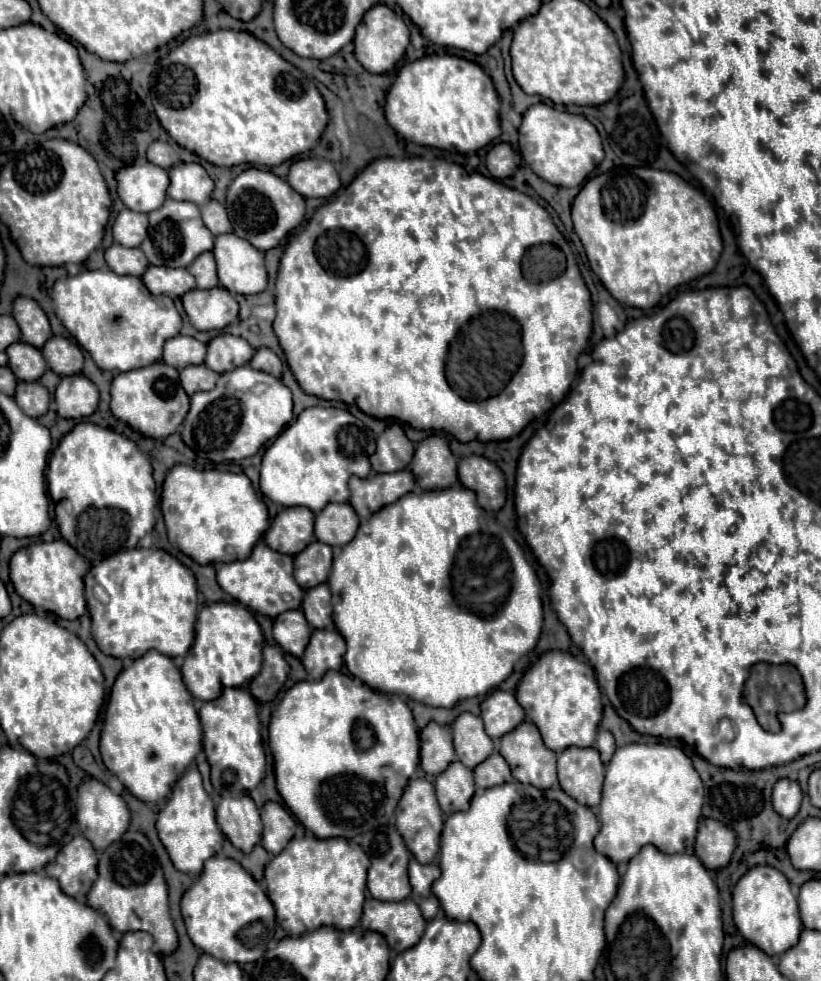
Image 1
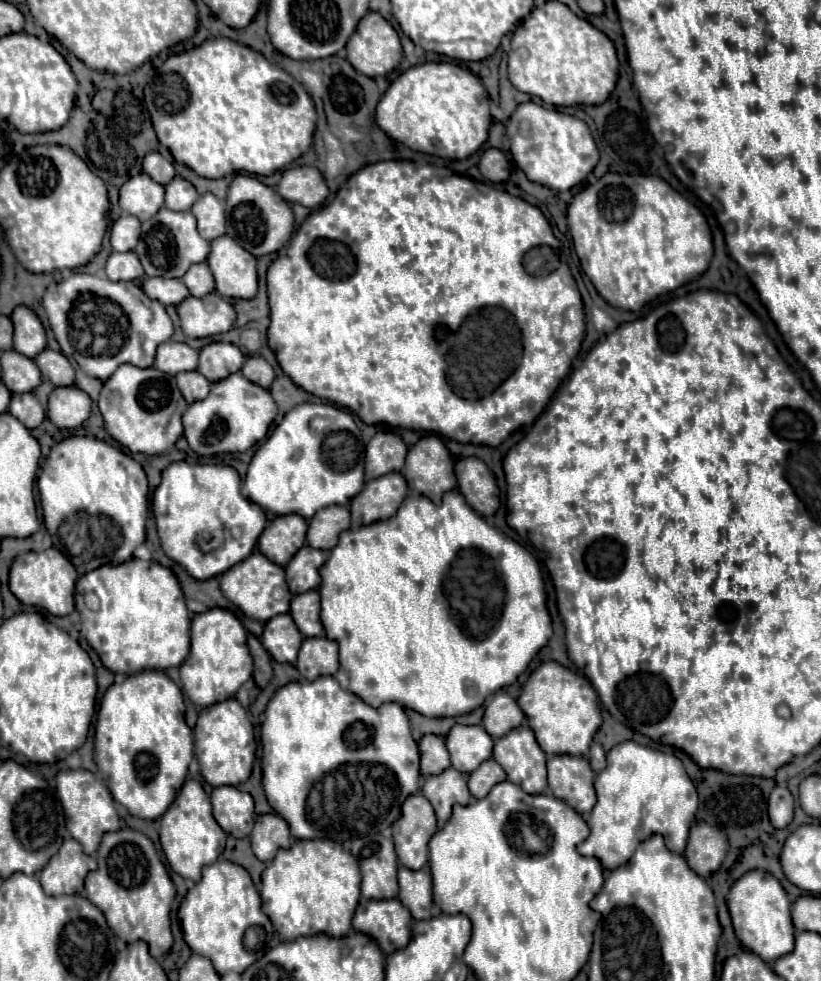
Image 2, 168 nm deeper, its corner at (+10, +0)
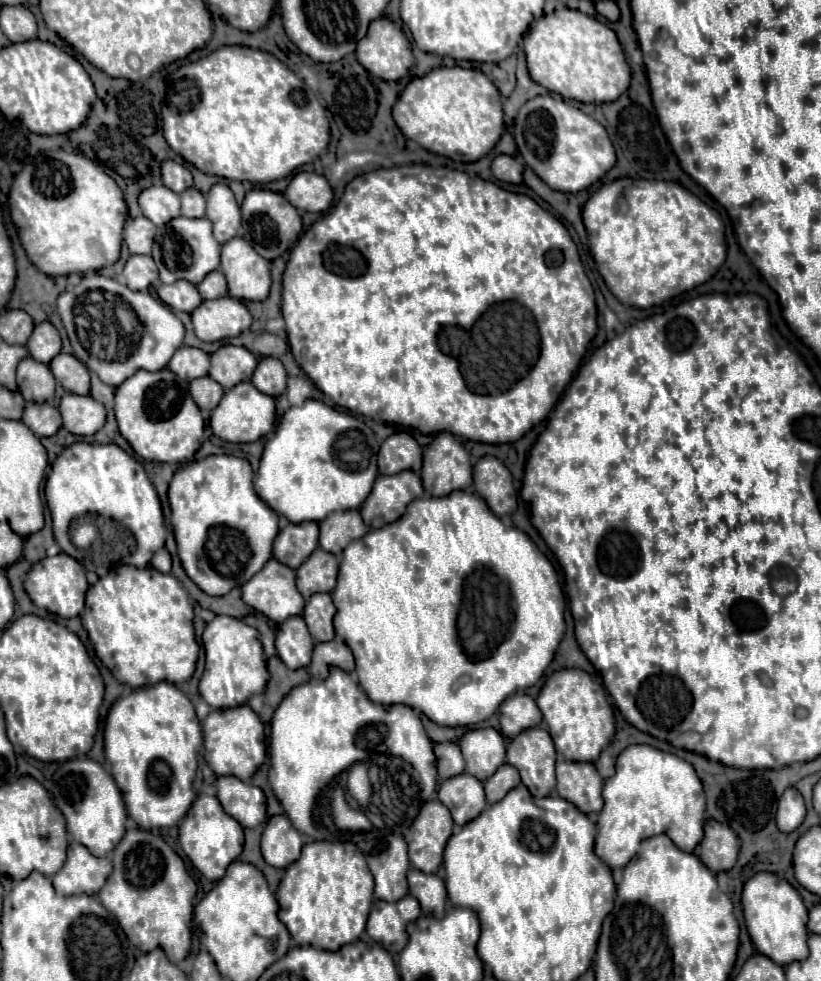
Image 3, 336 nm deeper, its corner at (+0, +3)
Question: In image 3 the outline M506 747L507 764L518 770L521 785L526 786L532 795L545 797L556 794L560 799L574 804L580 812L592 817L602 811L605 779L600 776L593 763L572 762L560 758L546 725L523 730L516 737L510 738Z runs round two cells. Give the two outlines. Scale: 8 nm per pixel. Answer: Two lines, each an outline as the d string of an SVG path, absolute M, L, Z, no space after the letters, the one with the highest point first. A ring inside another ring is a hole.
M543 724L536 728L523 730L516 737L510 738L506 742L506 747L507 764L514 766L514 769L520 773L521 785L526 786L527 790L532 795L537 795L537 797L554 794L555 787L557 786L555 762L557 762L559 756L546 725Z
M558 757L555 775L557 786L554 794L560 799L571 802L580 812L592 817L602 811L605 779L593 763L566 761Z

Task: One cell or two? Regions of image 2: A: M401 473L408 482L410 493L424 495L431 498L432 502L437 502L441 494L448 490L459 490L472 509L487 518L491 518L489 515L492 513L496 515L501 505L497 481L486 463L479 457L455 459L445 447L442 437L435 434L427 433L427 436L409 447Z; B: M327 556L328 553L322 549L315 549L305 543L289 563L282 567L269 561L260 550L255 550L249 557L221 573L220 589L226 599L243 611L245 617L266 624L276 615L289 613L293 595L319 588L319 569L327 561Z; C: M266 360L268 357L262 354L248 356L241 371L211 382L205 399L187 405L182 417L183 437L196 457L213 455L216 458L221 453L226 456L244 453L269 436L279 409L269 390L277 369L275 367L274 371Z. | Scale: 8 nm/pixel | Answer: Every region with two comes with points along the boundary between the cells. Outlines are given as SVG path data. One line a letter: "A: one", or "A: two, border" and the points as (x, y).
A: two, border (456, 459), (452, 466), (452, 474), (455, 477), (457, 489)
B: two, border (285, 567), (285, 581), (293, 594)
C: two, border (240, 372), (253, 382), (268, 389)

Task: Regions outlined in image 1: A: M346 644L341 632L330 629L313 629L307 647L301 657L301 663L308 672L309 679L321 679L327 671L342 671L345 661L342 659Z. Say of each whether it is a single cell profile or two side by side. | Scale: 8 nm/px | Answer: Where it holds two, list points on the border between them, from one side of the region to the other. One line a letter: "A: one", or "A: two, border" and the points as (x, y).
A: one

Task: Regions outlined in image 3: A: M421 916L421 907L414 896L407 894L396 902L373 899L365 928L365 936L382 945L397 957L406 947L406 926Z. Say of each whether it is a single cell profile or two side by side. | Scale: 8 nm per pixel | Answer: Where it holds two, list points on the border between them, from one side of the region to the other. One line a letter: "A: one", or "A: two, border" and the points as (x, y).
A: one

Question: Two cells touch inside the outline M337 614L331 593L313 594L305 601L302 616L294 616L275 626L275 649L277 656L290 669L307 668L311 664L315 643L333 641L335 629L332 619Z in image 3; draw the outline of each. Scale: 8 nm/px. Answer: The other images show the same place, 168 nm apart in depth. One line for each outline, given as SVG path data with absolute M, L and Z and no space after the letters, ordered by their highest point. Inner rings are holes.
M331 593L313 594L305 601L303 622L306 622L307 630L310 631L315 643L333 641L335 629L332 619L337 614Z
M294 616L275 626L277 656L290 669L307 668L311 664L315 640L302 616Z

